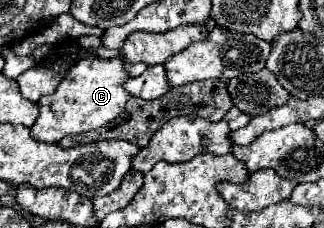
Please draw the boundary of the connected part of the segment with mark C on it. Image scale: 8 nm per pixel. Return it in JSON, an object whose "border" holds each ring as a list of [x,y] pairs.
{"border":[[[82,59],[78,61],[68,75],[60,81],[60,87],[44,99],[38,101],[40,115],[36,123],[30,127],[32,137],[44,143],[58,143],[66,135],[80,135],[98,127],[104,127],[116,115],[124,111],[130,93],[124,91],[124,81],[128,79],[128,71],[122,67],[122,59]]]}

